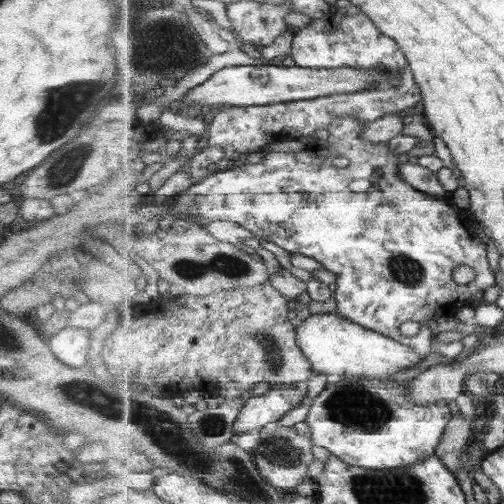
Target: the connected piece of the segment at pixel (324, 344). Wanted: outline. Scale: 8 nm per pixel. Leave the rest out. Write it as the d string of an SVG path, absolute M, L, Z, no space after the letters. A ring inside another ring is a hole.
M337 311L309 315L297 323L297 338L303 354L311 360L314 374L332 375L350 378L387 378L400 370L419 364L423 358L415 348L397 342L394 338L369 330L359 323L353 322Z

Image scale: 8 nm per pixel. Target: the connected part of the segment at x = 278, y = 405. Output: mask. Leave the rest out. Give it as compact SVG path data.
M304 384L271 386L267 393L253 396L246 401L237 423L233 426L235 435L246 434L271 422L279 423L287 414L301 407L306 399Z

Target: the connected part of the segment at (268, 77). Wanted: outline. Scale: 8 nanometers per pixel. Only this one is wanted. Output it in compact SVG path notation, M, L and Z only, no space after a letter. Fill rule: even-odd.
M256 63L255 65L235 65L223 67L215 72L207 81L197 85L181 98L183 108L197 110L203 106L217 106L227 104L232 107L269 106L280 102L295 102L295 100L313 100L321 96L333 94L355 94L363 90L375 90L387 87L387 80L391 80L388 69L377 67L364 68L334 68L312 69L293 65L292 67Z

